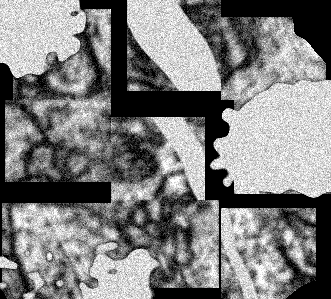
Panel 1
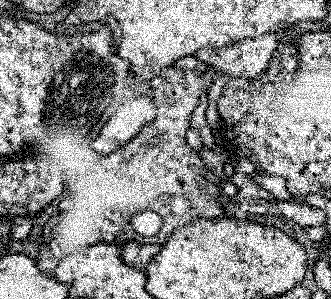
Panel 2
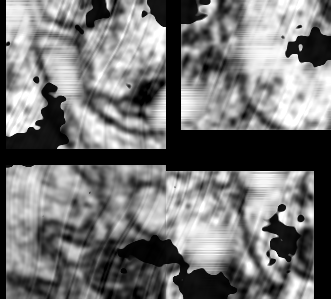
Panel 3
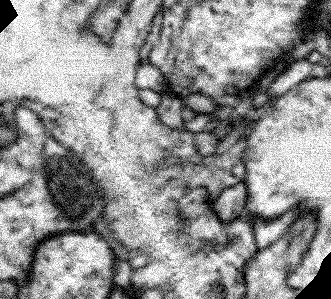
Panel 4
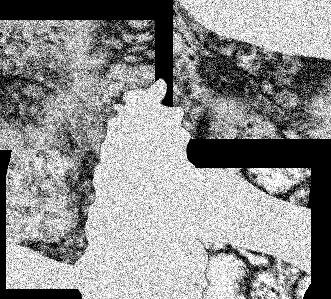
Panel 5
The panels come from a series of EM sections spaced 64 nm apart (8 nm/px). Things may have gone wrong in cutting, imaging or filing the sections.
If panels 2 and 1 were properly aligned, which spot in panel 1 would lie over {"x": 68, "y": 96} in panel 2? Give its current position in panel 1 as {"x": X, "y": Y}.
{"x": 211, "y": 23}

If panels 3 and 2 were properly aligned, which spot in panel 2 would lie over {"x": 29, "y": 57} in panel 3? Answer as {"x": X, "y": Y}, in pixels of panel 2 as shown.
{"x": 270, "y": 19}

